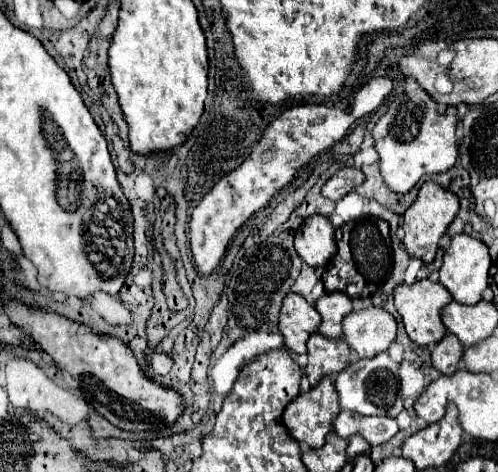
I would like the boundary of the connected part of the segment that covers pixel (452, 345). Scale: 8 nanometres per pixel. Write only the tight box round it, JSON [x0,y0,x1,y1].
[432,333,464,375]

